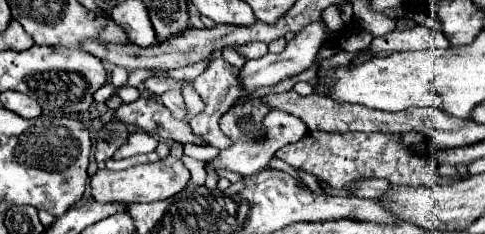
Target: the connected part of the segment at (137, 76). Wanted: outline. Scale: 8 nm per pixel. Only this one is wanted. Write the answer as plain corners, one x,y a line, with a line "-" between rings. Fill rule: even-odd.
136,69
129,73
126,85
140,87
146,79
151,77
157,77
157,75
150,70

